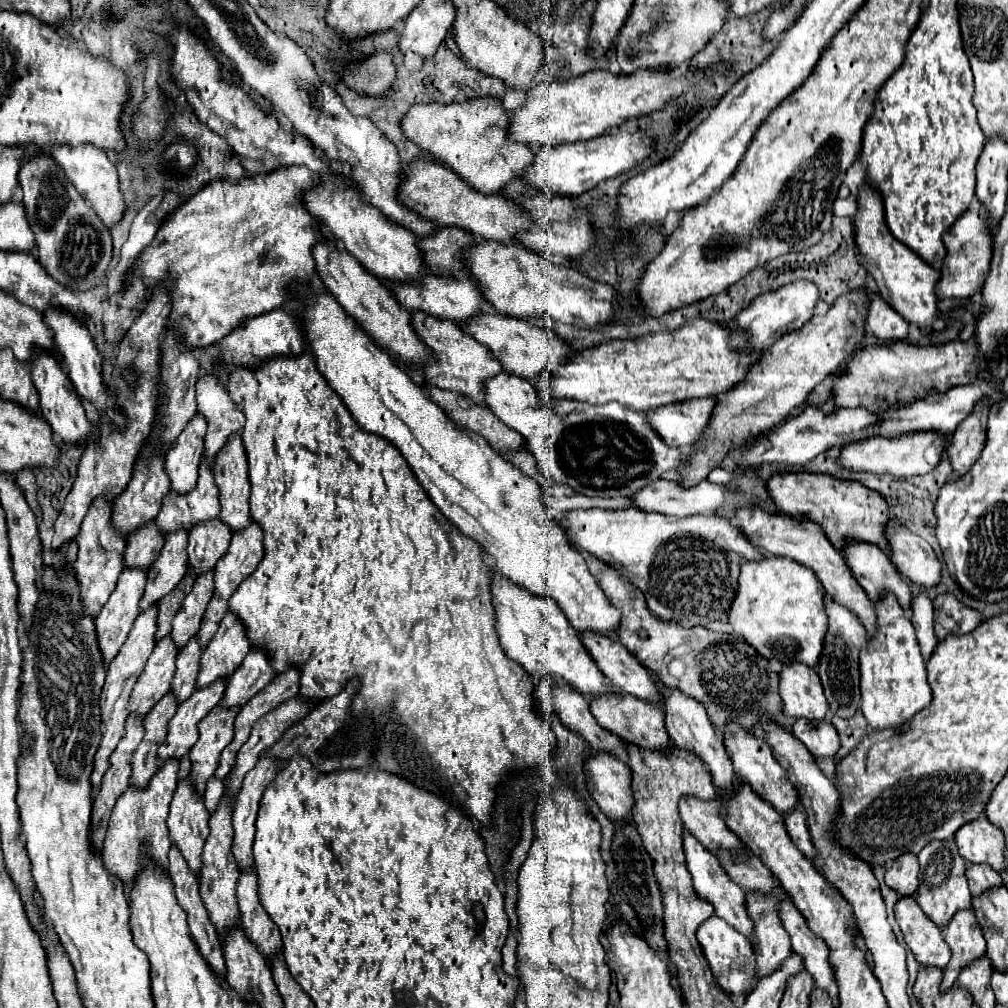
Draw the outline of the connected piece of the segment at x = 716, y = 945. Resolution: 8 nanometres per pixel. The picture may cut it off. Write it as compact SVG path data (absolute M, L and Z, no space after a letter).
M708 918L696 932L700 948L714 972L714 978L720 988L724 988L734 998L744 998L756 984L756 954L752 950L752 942L742 936L738 930L728 926L722 918Z

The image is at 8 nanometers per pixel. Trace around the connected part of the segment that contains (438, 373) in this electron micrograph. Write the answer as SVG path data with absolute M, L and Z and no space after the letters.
M414 312L412 314L412 326L414 326L416 334L420 336L420 340L424 340L432 348L434 358L436 358L428 366L424 366L426 382L430 386L460 392L460 394L472 398L476 404L486 406L486 398L482 400L482 392L486 392L486 380L504 372L500 362L496 362L492 350L488 350L488 346L476 342L458 324L454 324L450 320L434 318L426 312Z

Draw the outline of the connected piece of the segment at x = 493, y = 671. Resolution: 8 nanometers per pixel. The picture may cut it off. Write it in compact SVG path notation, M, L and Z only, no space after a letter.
M304 352L304 354L298 354L298 356L280 356L280 358L268 358L264 360L260 366L234 366L232 372L230 372L230 378L228 378L228 392L232 396L232 400L244 410L246 414L246 426L244 426L244 432L242 432L242 440L244 440L244 448L246 448L246 456L248 456L248 474L250 474L250 484L252 484L252 494L250 494L250 516L252 520L260 522L262 530L264 530L264 558L262 562L258 564L256 572L252 572L246 580L242 580L242 584L238 586L238 590L234 592L234 596L230 598L230 610L234 614L240 616L240 620L244 622L244 626L248 628L248 638L252 642L252 646L264 646L270 650L270 656L272 656L272 664L276 670L280 668L288 668L288 666L300 666L302 670L302 678L300 678L300 696L302 698L308 698L308 700L326 700L326 698L332 698L336 696L340 690L344 690L346 682L352 680L354 676L360 678L362 686L360 686L360 692L358 696L354 698L352 702L352 710L354 712L362 712L362 710L372 710L374 712L374 718L376 718L376 724L378 724L378 740L380 744L376 744L376 752L374 752L374 762L378 764L378 768L382 770L388 770L388 772L394 772L394 774L402 774L404 778L412 780L414 784L426 788L426 790L432 790L440 796L444 796L446 800L450 800L452 804L460 806L468 816L474 816L478 818L482 824L490 826L492 822L492 802L494 802L494 786L498 782L502 782L506 778L506 774L510 770L516 770L516 768L532 768L532 766L542 766L542 768L548 768L548 760L550 756L554 754L556 750L556 738L554 738L554 732L550 730L550 726L538 716L536 712L536 706L534 706L534 698L532 698L532 692L534 692L534 684L532 684L532 678L526 674L526 670L518 664L518 662L512 662L506 654L504 654L504 648L500 646L500 640L498 640L498 634L496 634L496 610L494 610L494 604L492 604L492 576L494 576L494 570L490 568L490 564L484 560L484 548L460 534L460 530L456 530L456 526L452 526L452 522L448 522L448 518L444 518L444 514L440 514L438 506L430 500L430 496L426 494L426 490L420 486L420 482L416 480L414 472L410 470L408 462L404 460L404 456L400 454L400 450L396 446L392 446L386 438L378 436L378 434L372 434L372 432L366 432L364 428L360 428L360 424L352 418L350 410L346 408L346 404L342 402L342 398L336 394L336 390L332 390L328 386L328 380L320 374L318 366L316 366L316 358L310 354L310 352Z

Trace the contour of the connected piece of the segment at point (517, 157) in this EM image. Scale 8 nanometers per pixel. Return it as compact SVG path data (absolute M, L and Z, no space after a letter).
M474 98L466 104L416 104L402 118L404 134L416 142L422 150L430 152L438 162L448 164L468 184L484 194L496 194L504 190L508 182L520 178L524 170L536 158L534 146L512 142L508 138L510 114L502 106L502 98Z

